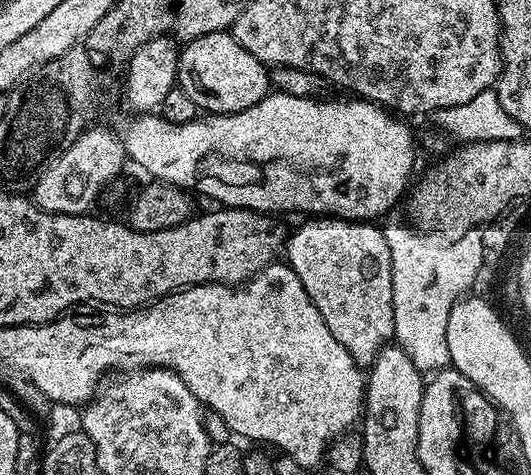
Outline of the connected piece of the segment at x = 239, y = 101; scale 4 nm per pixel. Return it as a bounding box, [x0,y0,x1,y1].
[176,31,270,115]

